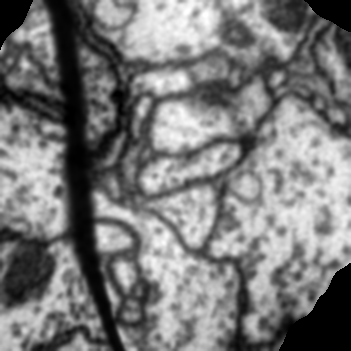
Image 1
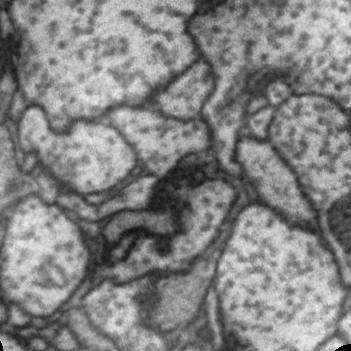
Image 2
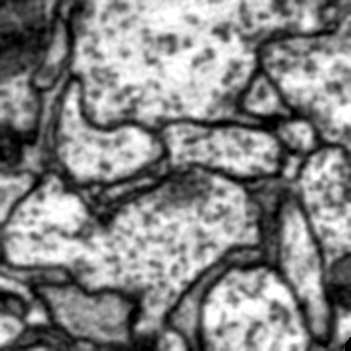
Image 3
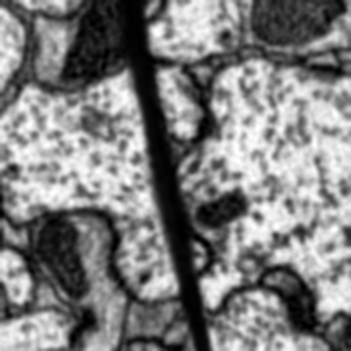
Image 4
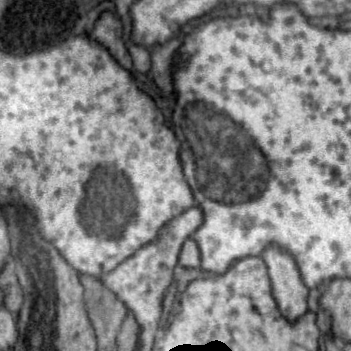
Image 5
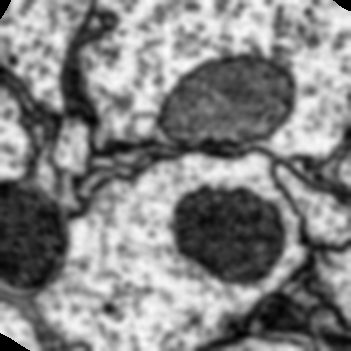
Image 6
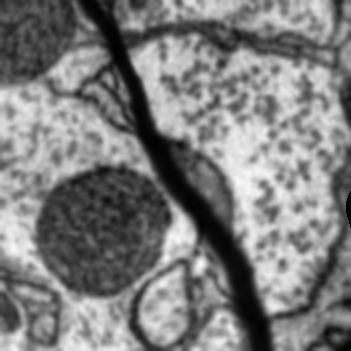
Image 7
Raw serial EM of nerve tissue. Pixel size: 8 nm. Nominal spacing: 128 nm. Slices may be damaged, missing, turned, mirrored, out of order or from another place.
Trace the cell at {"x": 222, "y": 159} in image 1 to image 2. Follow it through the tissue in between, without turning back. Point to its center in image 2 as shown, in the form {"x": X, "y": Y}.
{"x": 160, "y": 143}

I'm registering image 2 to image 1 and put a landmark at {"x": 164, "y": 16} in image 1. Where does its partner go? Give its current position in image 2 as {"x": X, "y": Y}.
{"x": 28, "y": 240}

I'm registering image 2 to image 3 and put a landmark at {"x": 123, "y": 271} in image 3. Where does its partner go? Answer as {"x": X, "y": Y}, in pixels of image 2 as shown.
{"x": 135, "y": 278}

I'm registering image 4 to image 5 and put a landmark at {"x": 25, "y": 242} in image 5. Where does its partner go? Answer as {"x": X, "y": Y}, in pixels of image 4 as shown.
{"x": 70, "y": 276}

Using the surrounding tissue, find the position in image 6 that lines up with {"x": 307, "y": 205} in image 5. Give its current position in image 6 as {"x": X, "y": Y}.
{"x": 299, "y": 45}

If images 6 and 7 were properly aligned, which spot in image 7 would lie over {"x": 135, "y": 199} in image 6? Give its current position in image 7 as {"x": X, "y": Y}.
{"x": 101, "y": 126}

